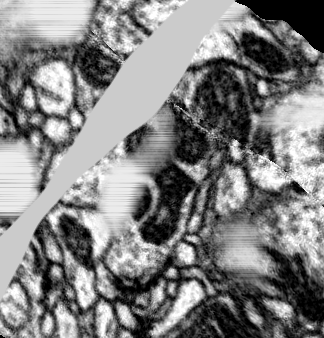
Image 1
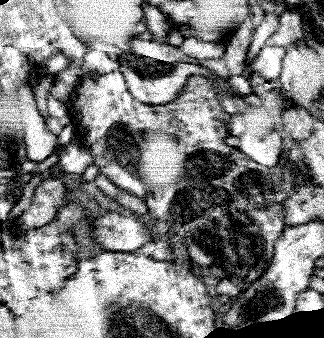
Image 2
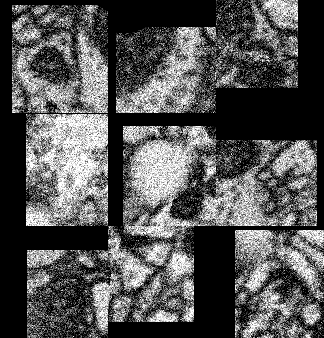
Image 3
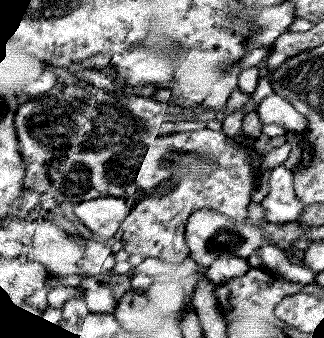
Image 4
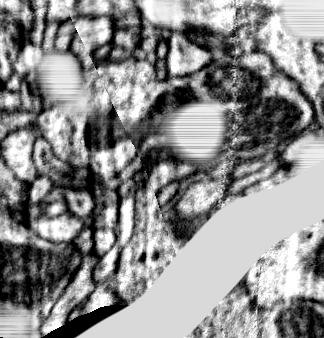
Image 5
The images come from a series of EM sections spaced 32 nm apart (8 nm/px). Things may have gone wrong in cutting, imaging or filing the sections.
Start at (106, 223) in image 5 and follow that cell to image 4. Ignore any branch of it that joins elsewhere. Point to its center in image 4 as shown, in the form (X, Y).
(235, 102)

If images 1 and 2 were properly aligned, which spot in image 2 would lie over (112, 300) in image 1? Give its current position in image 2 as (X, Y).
(80, 57)

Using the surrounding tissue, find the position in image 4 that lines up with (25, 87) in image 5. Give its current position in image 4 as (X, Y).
(241, 250)

